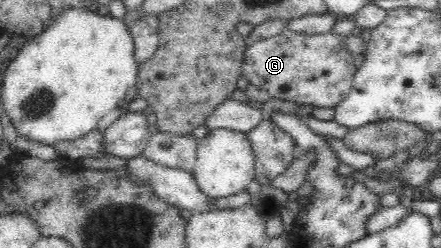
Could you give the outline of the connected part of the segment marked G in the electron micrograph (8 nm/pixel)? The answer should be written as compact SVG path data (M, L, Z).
M284 30L278 35L255 41L245 49L244 59L241 65L241 75L248 79L249 83L267 91L271 97L294 101L299 105L313 105L314 107L334 108L339 101L348 95L352 89L356 65L354 55L346 47L345 37L328 32L323 34L306 35L290 30Z

